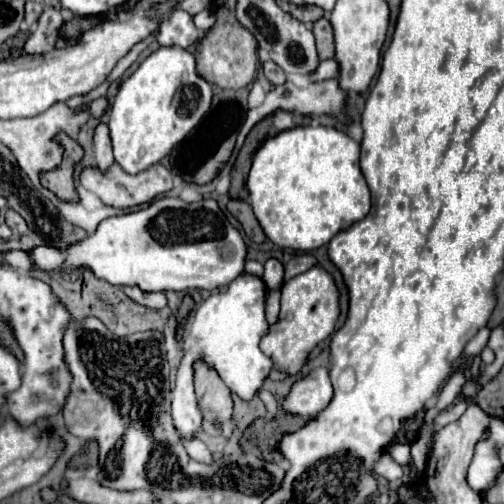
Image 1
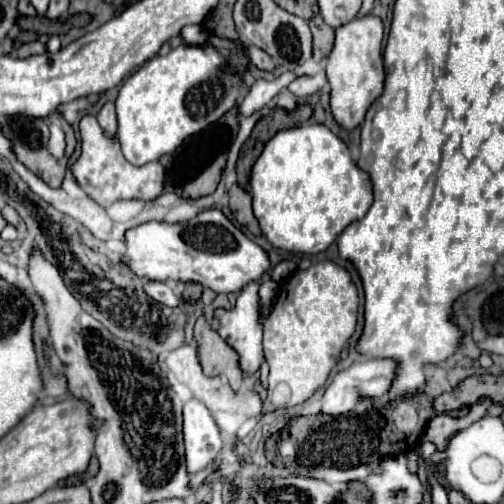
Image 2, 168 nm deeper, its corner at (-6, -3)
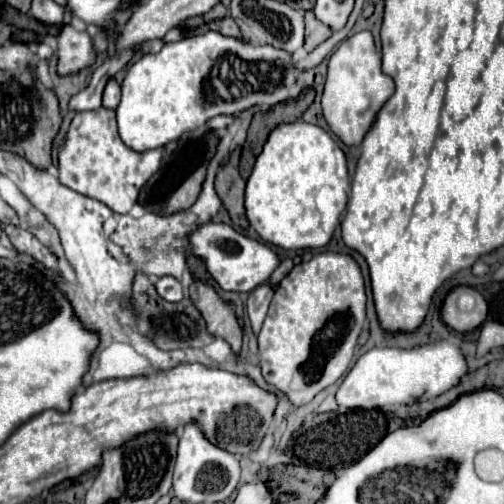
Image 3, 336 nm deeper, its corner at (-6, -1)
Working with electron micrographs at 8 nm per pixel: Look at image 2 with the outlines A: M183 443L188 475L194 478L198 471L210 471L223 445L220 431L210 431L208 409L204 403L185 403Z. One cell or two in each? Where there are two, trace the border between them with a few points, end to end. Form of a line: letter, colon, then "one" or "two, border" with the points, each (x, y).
A: one

